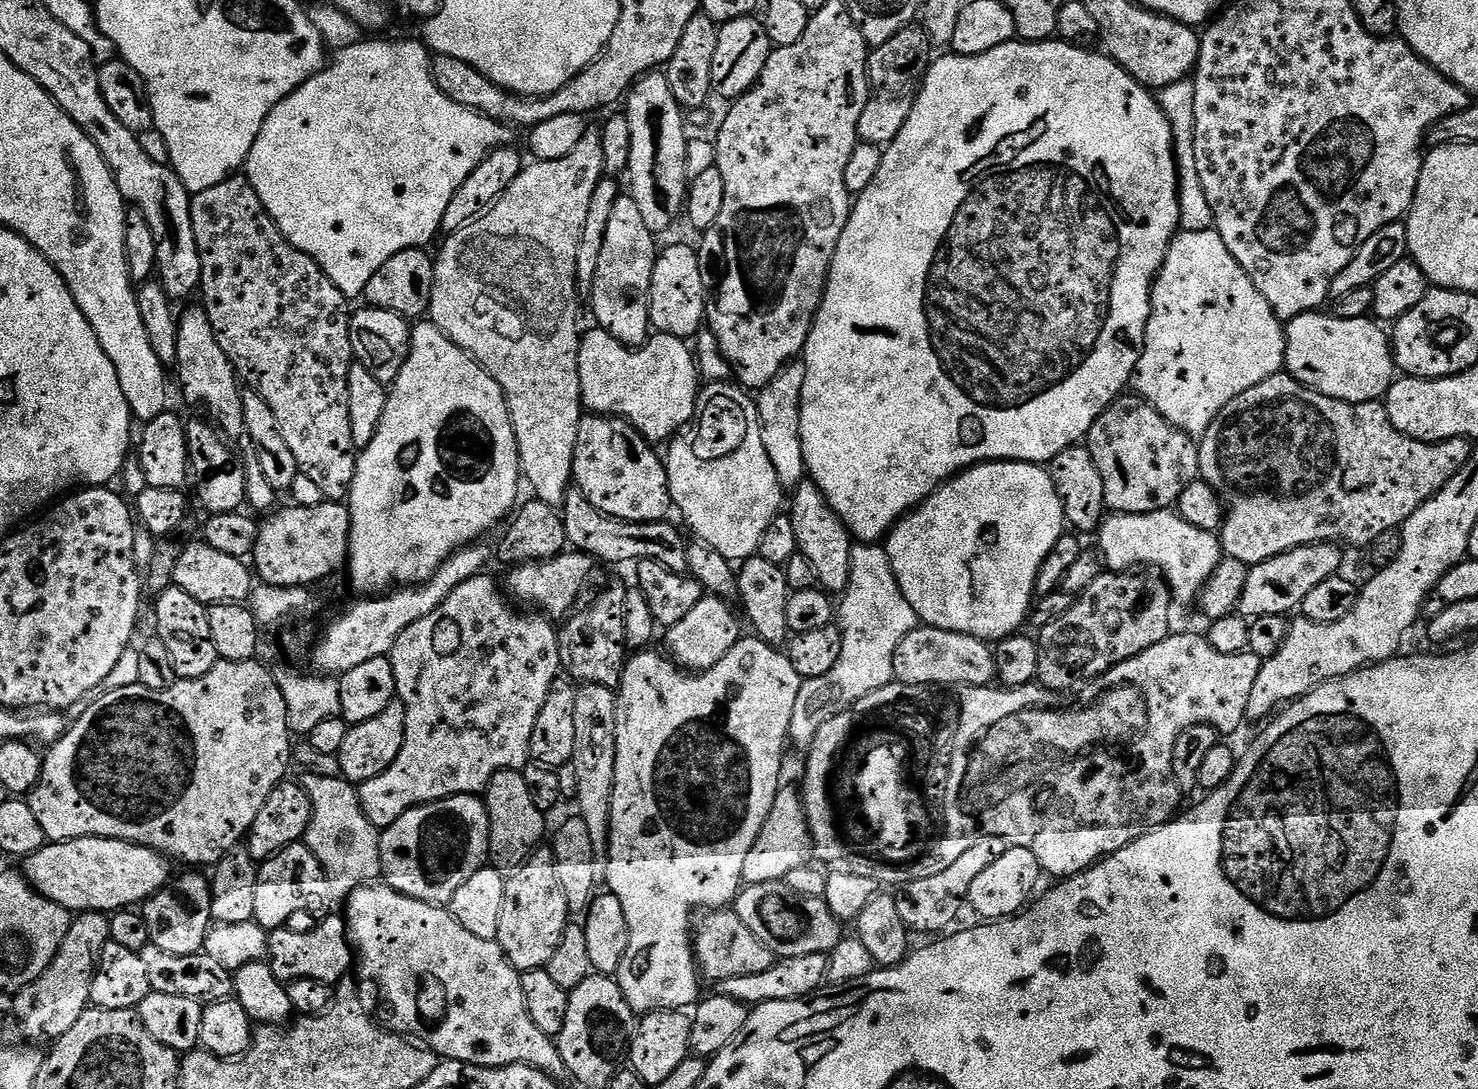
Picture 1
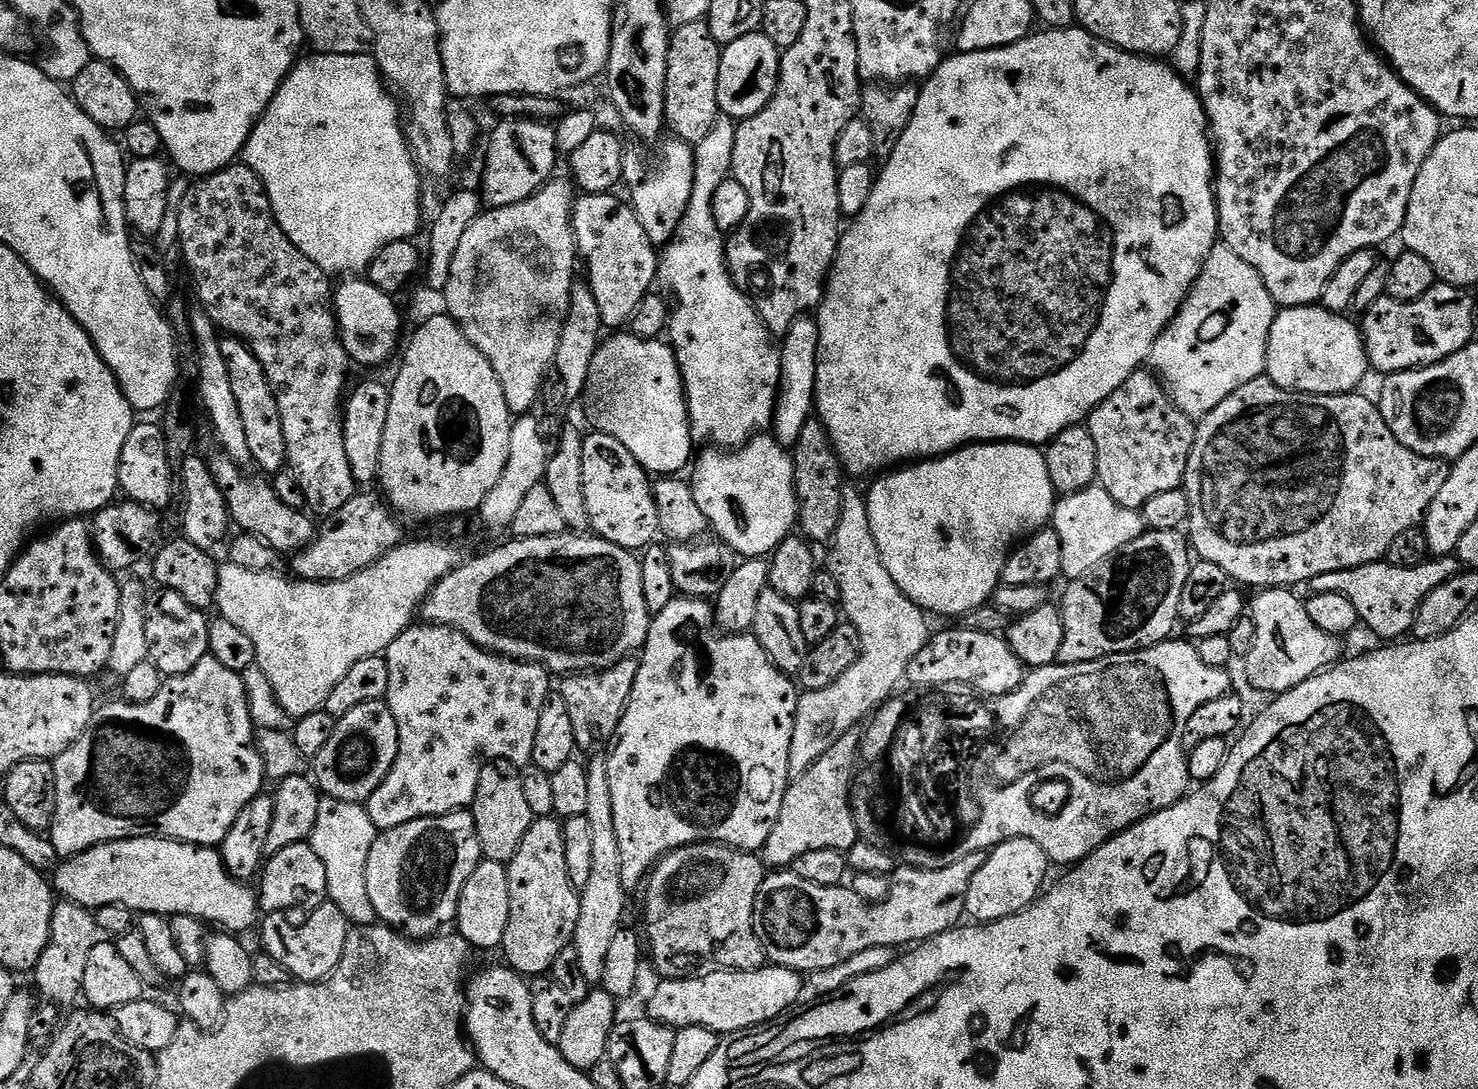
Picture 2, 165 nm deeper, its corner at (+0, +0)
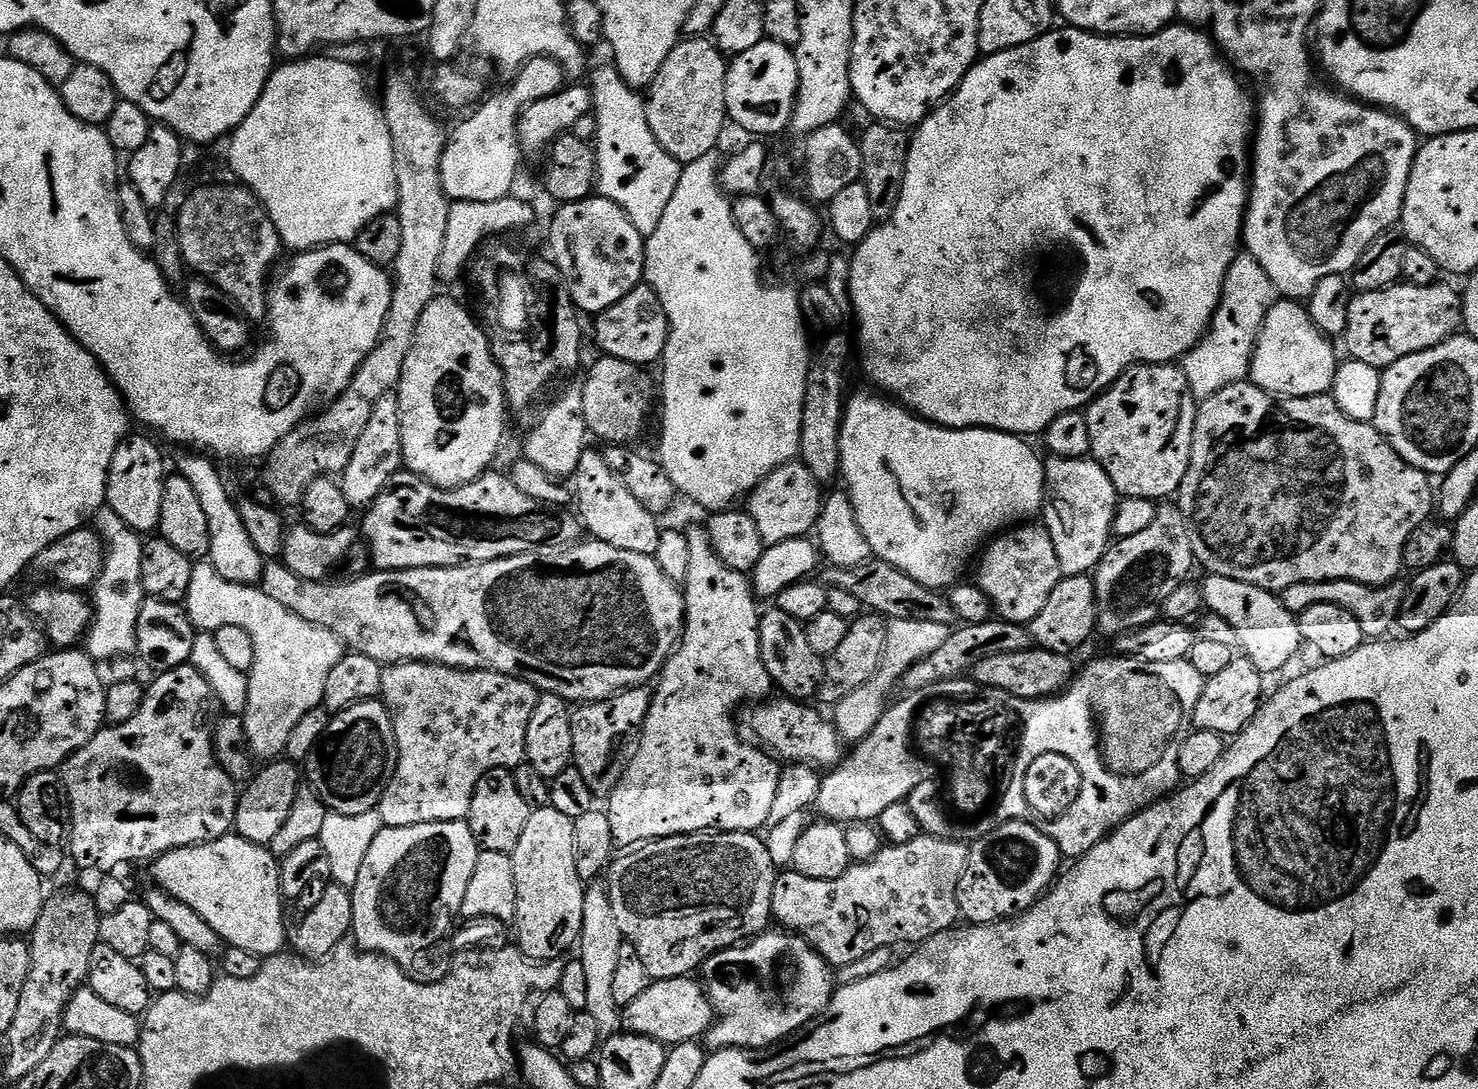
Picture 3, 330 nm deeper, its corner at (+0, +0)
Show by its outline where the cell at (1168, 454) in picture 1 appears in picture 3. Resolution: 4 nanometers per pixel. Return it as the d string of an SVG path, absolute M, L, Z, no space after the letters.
M1175 363L1133 364L1086 409L1092 443L1091 459L1097 460L1102 470L1106 470L1121 497L1167 501L1179 493L1190 466L1197 407L1198 401L1190 390L1190 382L1186 382L1183 367Z

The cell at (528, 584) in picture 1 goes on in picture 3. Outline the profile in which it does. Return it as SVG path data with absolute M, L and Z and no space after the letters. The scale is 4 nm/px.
M584 538L567 546L536 548L526 554L488 560L485 564L460 564L457 568L407 568L397 572L372 570L369 576L360 576L357 580L344 580L341 584L330 583L299 577L283 562L268 562L261 572L258 586L268 597L274 598L274 602L286 606L290 614L298 614L298 618L303 618L314 626L322 626L322 630L330 630L330 634L334 634L344 643L345 649L366 654L366 658L374 658L374 662L381 666L422 660L429 664L444 664L447 668L497 672L530 682L541 693L549 692L569 702L605 700L607 696L623 692L625 688L644 686L655 681L669 656L676 651L684 630L684 593L678 585L666 578L666 574L662 574L655 556L618 550L618 546L610 546L606 542L591 538Z

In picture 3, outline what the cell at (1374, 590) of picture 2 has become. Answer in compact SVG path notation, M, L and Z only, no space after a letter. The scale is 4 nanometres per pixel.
M1327 580L1326 582L1298 582L1298 586L1290 586L1282 593L1284 608L1294 614L1310 610L1310 606L1333 604L1342 606L1342 610L1350 610L1354 618L1358 618L1365 637L1384 638L1391 628L1397 627L1400 619L1400 607L1404 597L1405 585L1400 582L1384 584L1380 588L1371 588L1349 580Z

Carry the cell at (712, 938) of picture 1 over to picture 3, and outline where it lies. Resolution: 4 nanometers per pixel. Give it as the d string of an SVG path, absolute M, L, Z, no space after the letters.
M693 832L690 836L650 840L627 854L617 855L607 873L606 887L625 941L638 950L638 958L642 958L652 980L665 980L692 976L695 968L697 971L714 954L769 931L777 875L767 843L757 833Z

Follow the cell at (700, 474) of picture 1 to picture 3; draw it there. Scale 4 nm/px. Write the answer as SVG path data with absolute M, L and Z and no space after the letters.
M793 462L774 470L750 493L746 500L746 511L758 528L758 534L762 534L765 545L799 540L815 529L822 503L820 488L821 485L804 464Z

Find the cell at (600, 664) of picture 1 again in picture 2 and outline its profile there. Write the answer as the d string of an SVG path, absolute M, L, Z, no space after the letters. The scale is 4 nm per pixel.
M629 658L626 660L619 660L614 666L610 666L609 668L602 668L595 672L568 674L561 679L564 681L561 682L560 688L558 688L558 694L566 702L566 710L570 714L570 723L574 725L576 746L581 753L588 751L588 753L591 753L593 750L596 750L591 750L591 748L596 748L599 744L604 743L607 745L609 741L615 737L622 714L628 705L630 694L634 690L634 678L636 677L637 667L637 661Z

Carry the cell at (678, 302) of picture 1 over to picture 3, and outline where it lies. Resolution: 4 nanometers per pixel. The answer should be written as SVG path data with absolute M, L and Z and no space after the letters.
M641 282L622 302L614 302L605 312L599 313L596 320L596 344L603 355L613 356L622 362L630 362L639 366L648 366L661 359L668 341L668 319L666 310L654 294L654 290Z

